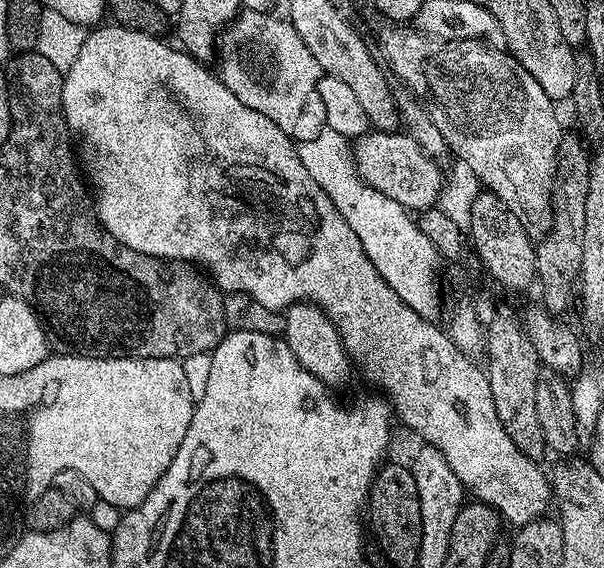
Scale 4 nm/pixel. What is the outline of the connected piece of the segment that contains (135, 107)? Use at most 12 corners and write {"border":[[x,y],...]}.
{"border":[[103,24],[63,74],[99,223],[311,302],[472,499],[553,486],[269,116]]}

